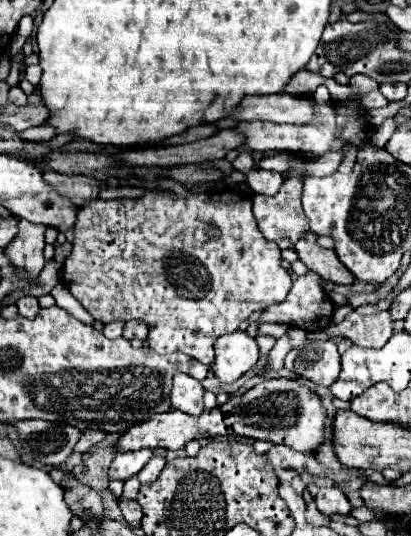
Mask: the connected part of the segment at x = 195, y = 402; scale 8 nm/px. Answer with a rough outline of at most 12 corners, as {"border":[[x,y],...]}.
{"border":[[173,377],[171,403],[187,415],[205,409],[203,385]]}

